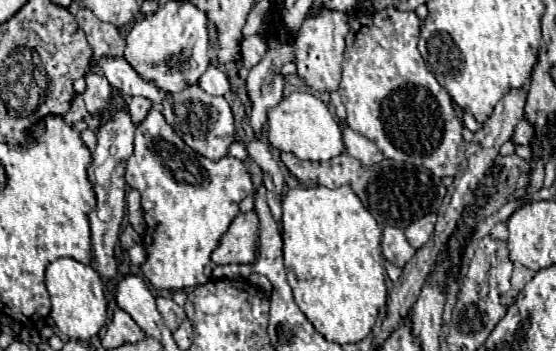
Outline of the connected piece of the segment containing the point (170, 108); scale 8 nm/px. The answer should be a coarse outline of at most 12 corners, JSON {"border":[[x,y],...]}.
{"border":[[200,85],[166,93],[162,115],[212,161],[234,141],[224,97]]}

